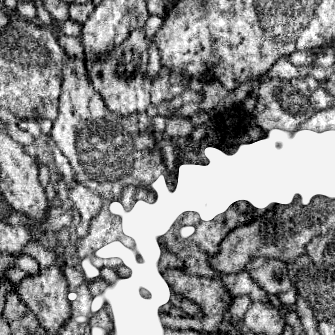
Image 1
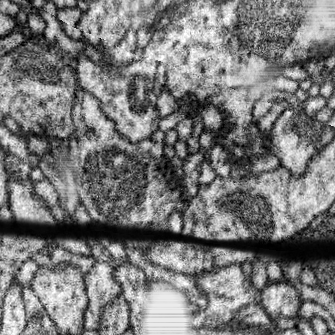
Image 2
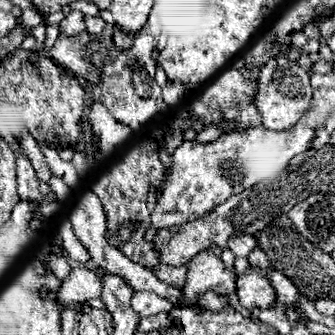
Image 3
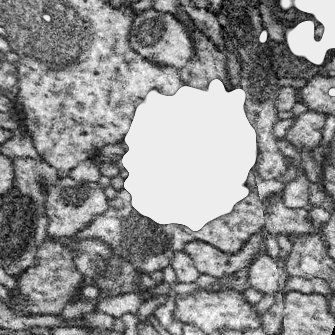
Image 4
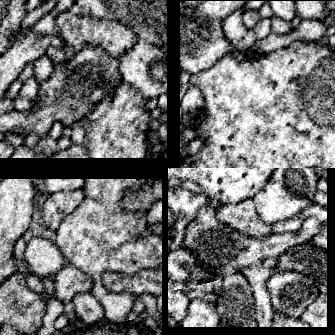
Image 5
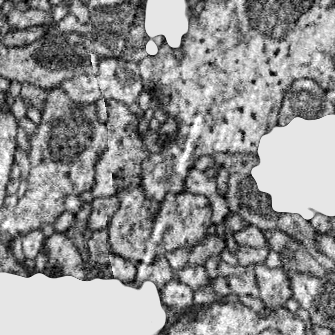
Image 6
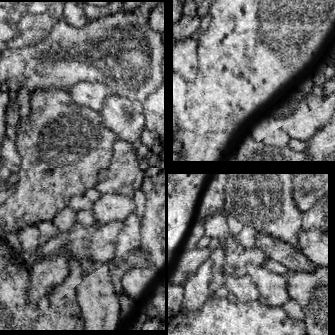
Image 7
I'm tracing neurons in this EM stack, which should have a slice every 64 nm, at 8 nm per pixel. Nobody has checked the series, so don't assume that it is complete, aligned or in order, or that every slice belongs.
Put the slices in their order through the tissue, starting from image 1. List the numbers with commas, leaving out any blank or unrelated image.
1, 2, 3, 4, 5, 6, 7

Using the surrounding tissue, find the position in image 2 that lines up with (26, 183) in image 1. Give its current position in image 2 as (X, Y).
(36, 212)

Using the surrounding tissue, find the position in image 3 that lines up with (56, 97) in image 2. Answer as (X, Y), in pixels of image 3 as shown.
(62, 103)

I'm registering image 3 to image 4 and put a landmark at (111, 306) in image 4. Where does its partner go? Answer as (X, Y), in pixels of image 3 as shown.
(54, 179)

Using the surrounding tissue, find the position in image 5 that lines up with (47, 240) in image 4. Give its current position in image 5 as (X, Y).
(122, 30)

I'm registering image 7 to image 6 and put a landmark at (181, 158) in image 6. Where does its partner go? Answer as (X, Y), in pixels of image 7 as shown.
(175, 192)

